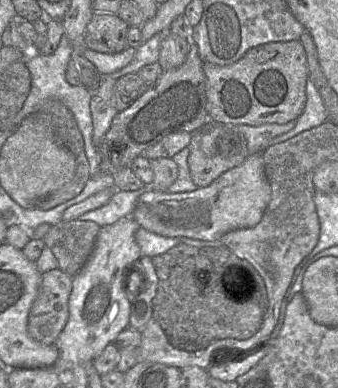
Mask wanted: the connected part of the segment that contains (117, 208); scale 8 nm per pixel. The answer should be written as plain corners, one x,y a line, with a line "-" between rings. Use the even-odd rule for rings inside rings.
144,187
136,191
121,191
115,188
114,194
108,203
100,208
82,214
78,219
83,221
92,221
100,227
104,227
115,223
121,218
129,217
131,216
139,197
145,192
146,188
149,187

